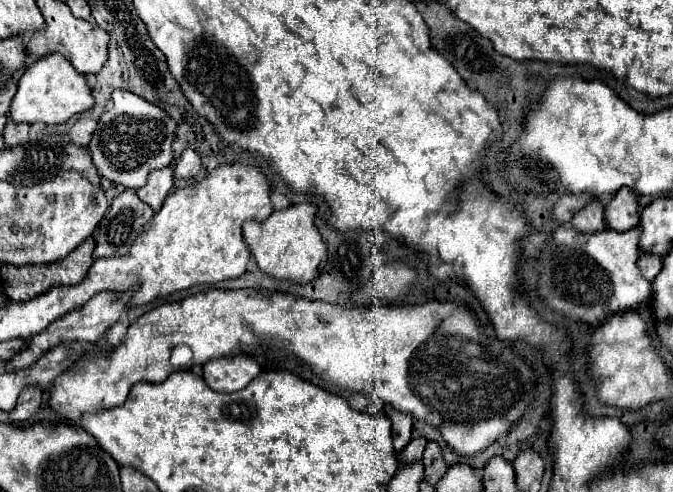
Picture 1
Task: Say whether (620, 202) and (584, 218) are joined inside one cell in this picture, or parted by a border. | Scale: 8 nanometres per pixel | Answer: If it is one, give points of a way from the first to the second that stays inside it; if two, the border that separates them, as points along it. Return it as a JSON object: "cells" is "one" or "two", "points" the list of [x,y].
{"cells":"two","points":[[605,201],[604,216],[606,228]]}

